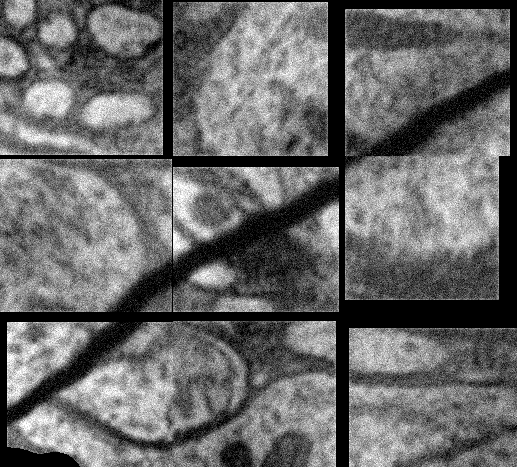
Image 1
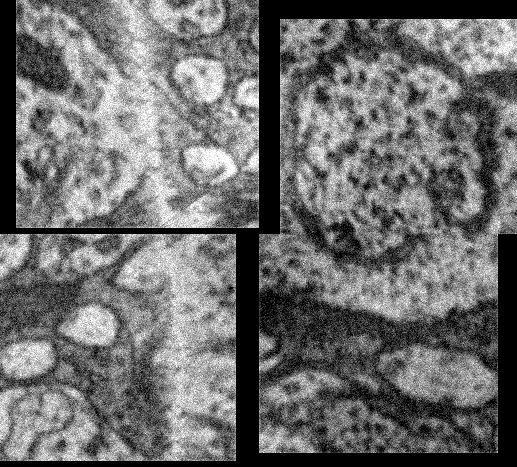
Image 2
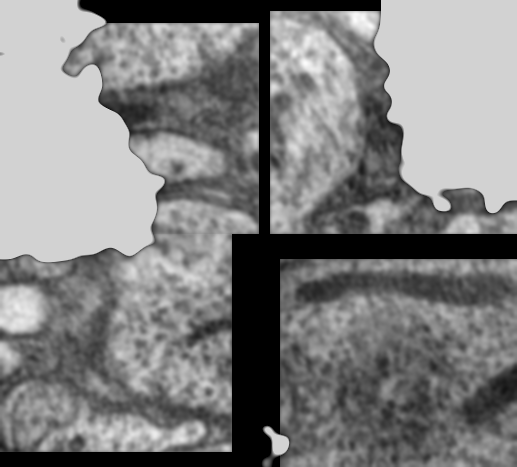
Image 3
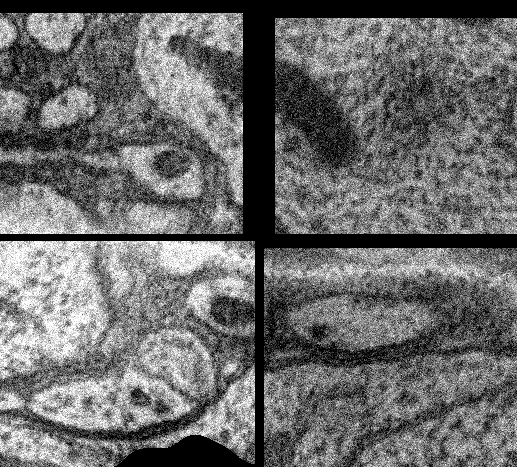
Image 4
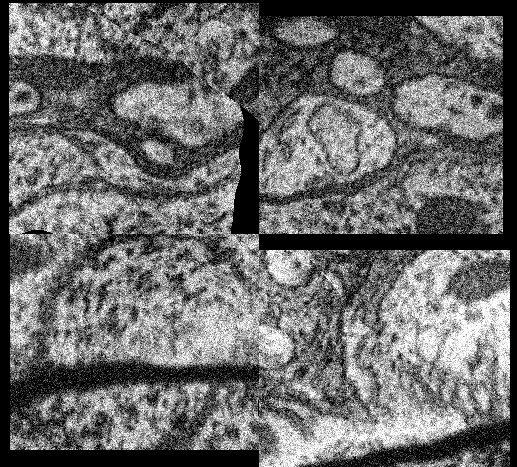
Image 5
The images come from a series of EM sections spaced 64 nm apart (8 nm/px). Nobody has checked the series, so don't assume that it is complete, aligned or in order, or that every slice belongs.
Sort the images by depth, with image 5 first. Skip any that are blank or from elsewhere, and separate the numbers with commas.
5, 2, 1, 3, 4

